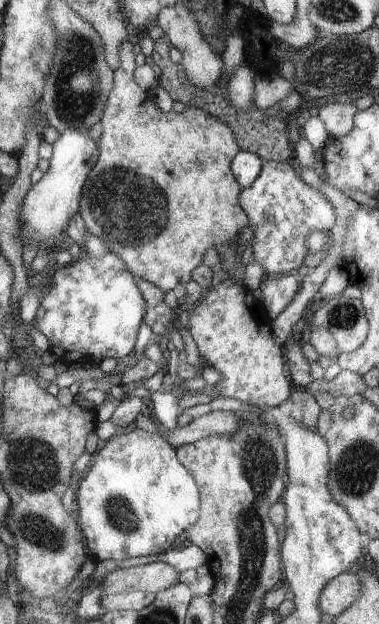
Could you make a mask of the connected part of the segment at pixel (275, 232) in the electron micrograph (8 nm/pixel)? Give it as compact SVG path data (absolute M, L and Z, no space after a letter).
M273 160L264 161L251 185L240 191L239 200L240 206L248 216L248 227L253 230L252 256L262 265L265 275L281 277L291 269L297 270L305 253L304 241L307 240L308 233L311 230L329 231L329 225L335 217L327 198L311 186L307 187L285 160L281 163L275 163Z

